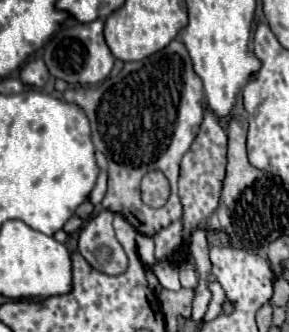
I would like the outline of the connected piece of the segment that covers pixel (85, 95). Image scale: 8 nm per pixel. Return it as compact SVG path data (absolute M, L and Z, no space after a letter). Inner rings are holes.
M173 40L169 46L159 50L157 54L139 60L139 62L125 62L123 70L115 78L103 80L99 86L75 86L67 88L63 92L63 100L69 104L77 104L91 124L91 140L95 150L103 152L109 162L109 182L107 192L103 198L103 208L117 212L125 216L141 234L153 236L161 228L169 226L171 222L177 222L181 218L181 202L177 196L177 176L179 176L179 162L183 154L189 150L193 138L197 136L197 130L203 122L203 84L201 78L195 74L189 52L183 42ZM149 170L161 170L167 180L171 182L171 196L167 200L167 206L163 208L149 208L141 202L139 196L139 180Z

